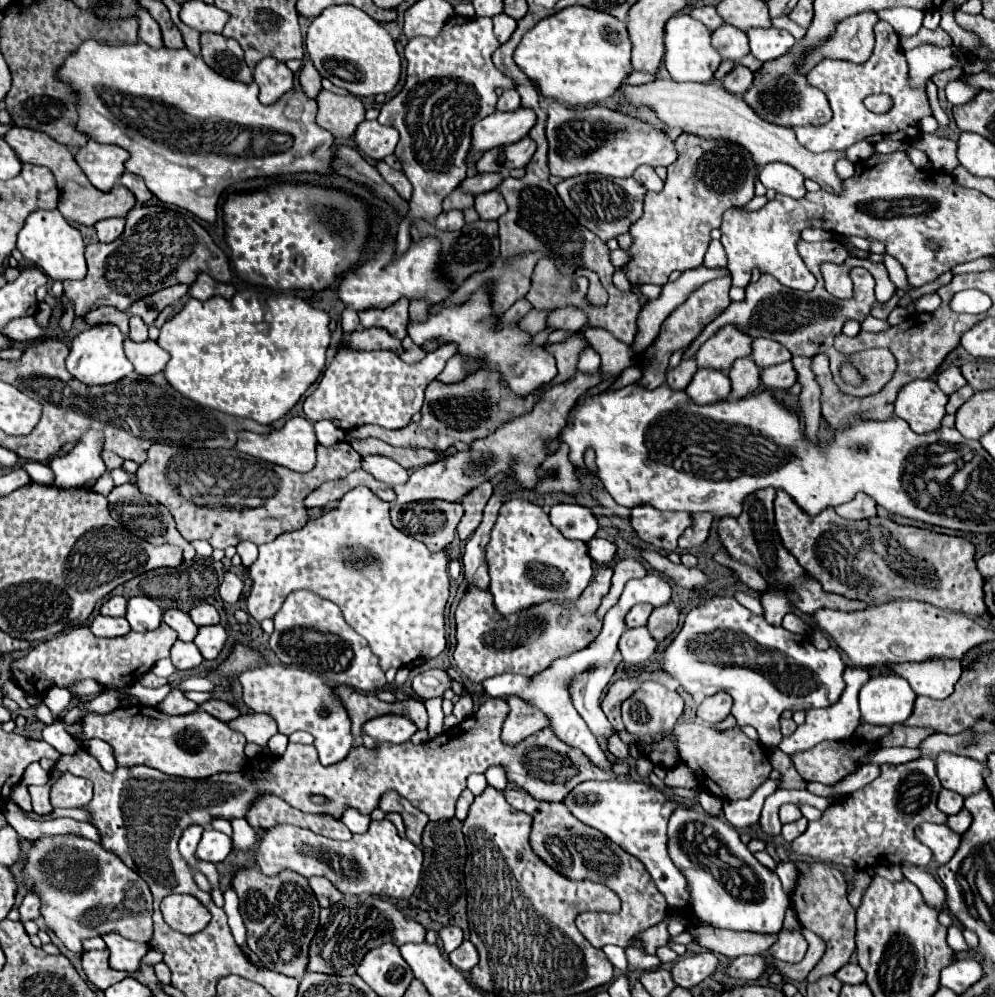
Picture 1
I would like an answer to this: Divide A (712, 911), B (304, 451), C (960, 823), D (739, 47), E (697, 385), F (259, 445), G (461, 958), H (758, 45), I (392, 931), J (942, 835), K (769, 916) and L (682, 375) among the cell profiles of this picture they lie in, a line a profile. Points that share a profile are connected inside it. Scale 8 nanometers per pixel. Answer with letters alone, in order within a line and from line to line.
A K
B F
C
D
E
G
H
I
J
L

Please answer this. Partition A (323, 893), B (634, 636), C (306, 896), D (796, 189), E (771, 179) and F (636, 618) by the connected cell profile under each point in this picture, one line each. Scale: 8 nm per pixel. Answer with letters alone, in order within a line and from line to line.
A
B
C
D E
F

